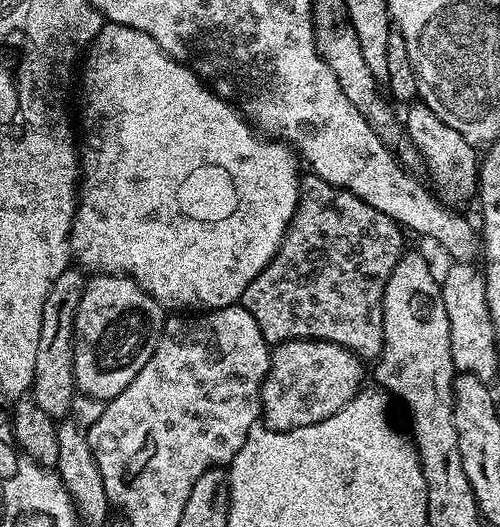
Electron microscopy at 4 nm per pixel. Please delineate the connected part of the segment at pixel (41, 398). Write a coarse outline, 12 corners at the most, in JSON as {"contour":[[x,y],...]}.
{"contour":[[83,270],[63,271],[42,309],[30,398],[57,421],[78,399],[74,321]]}

